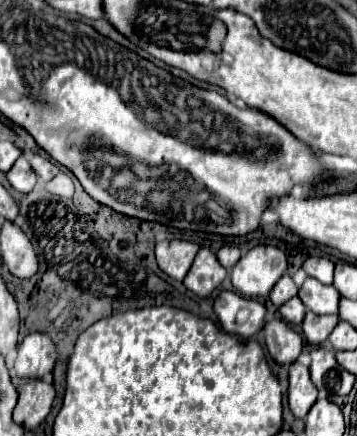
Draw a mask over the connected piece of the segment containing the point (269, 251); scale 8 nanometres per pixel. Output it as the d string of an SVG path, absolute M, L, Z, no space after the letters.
M274 245L252 247L232 269L232 285L244 297L264 297L286 271L286 255Z

